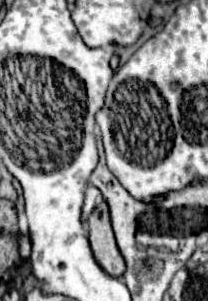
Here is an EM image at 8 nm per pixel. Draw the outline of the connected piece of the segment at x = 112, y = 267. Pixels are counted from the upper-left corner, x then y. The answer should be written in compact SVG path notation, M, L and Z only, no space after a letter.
M101 200L95 206L95 210L89 214L87 230L89 230L89 242L93 248L93 256L101 264L101 268L111 276L123 276L125 260L115 244L107 202Z

